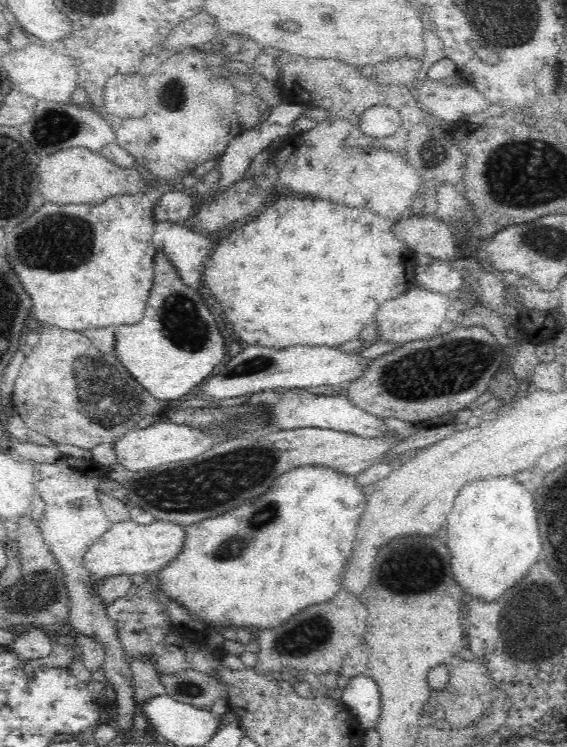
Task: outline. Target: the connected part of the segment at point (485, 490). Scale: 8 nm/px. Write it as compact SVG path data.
M486 477L464 484L455 500L446 524L448 548L452 552L452 572L462 588L466 588L474 596L480 596L480 600L492 602L496 596L504 594L508 586L524 578L542 552L534 494L518 484L514 478Z

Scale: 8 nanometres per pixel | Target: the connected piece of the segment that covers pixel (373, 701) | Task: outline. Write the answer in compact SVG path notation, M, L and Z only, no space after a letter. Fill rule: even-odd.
M368 674L343 681L343 697L350 714L366 731L377 727L381 714L381 694L377 682Z

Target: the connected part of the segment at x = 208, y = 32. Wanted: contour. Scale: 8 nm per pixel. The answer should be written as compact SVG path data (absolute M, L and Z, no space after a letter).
M200 12L198 16L182 22L178 28L174 28L174 32L170 32L164 48L207 48L208 42L216 36L218 26L214 22L212 16L208 16L206 12Z

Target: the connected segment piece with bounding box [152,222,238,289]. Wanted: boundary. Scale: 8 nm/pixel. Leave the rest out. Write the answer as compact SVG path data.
M160 222L155 224L152 244L174 265L181 279L190 287L203 287L198 279L199 271L204 268L206 260L212 254L217 242L238 225L220 230L218 234L198 234L182 225Z

